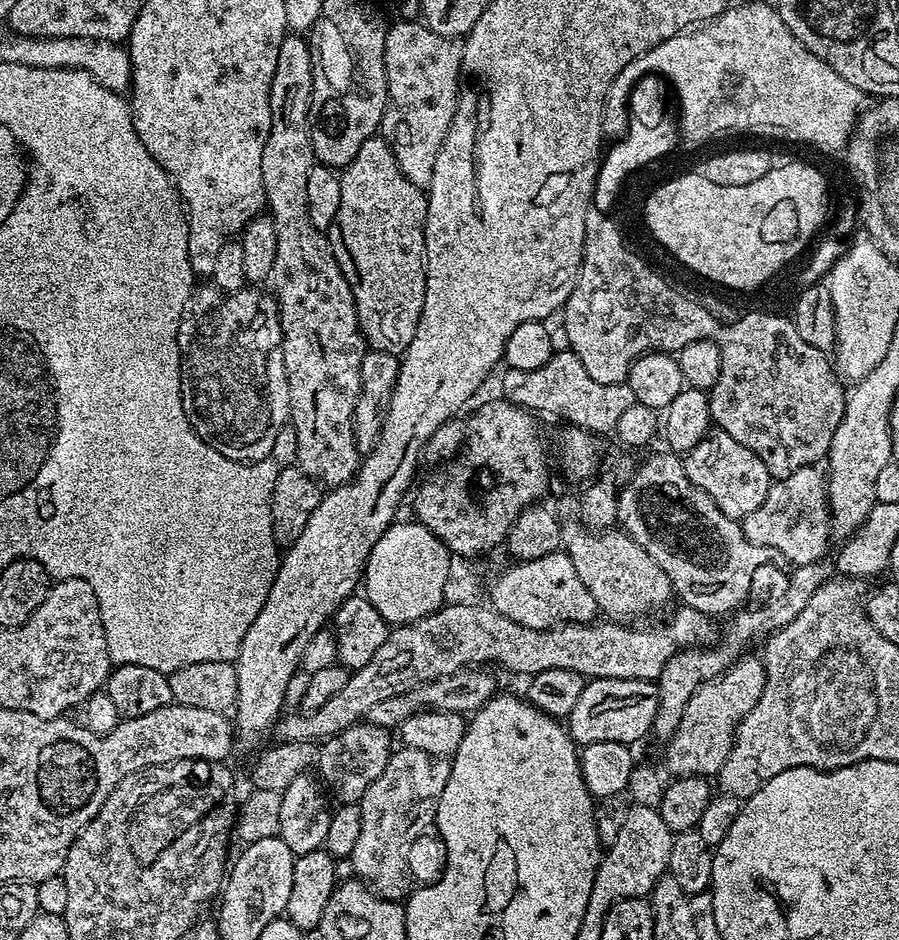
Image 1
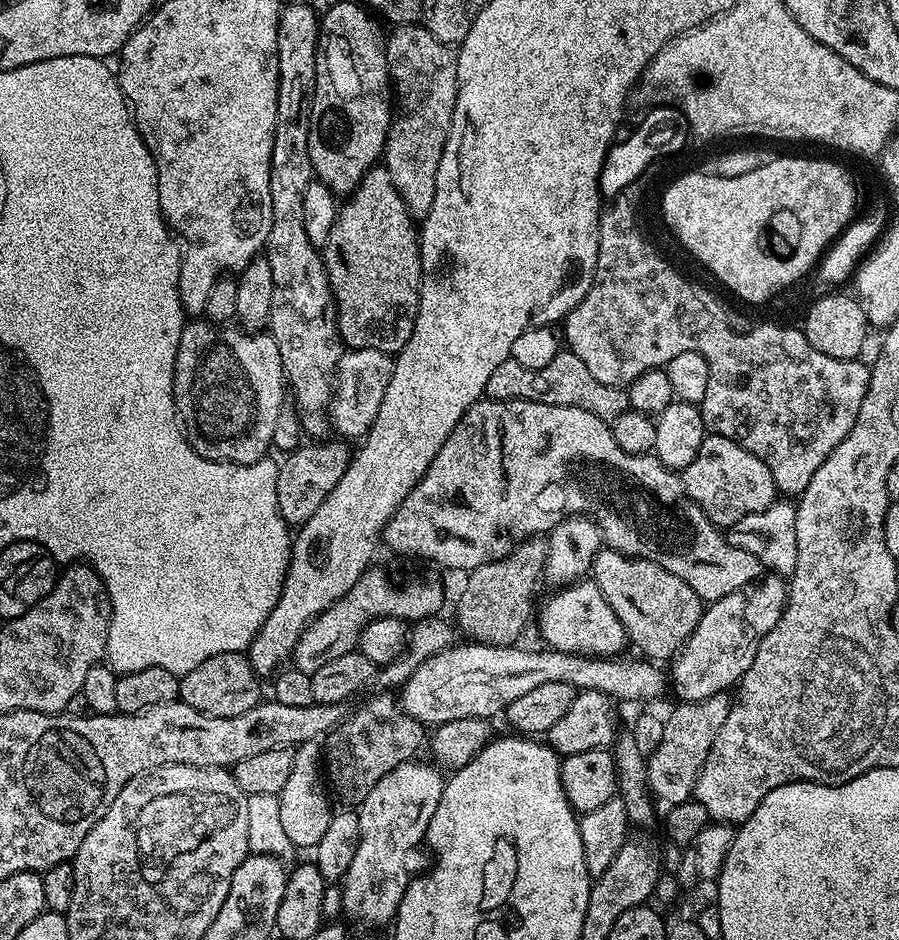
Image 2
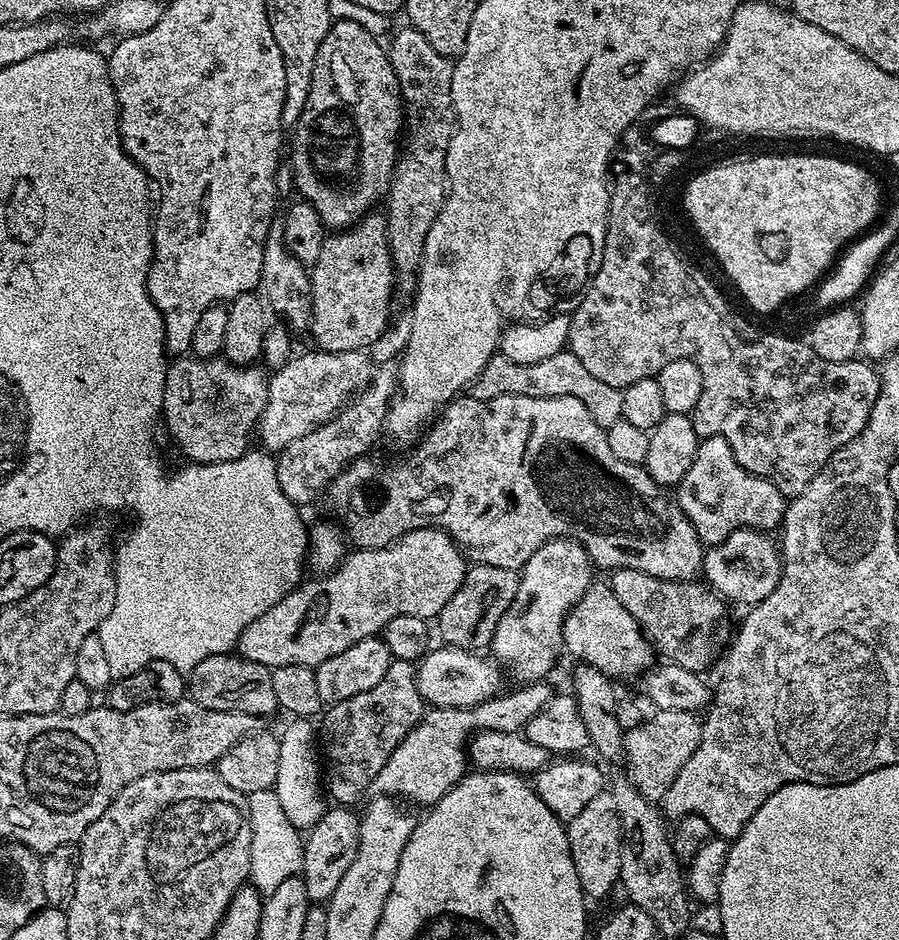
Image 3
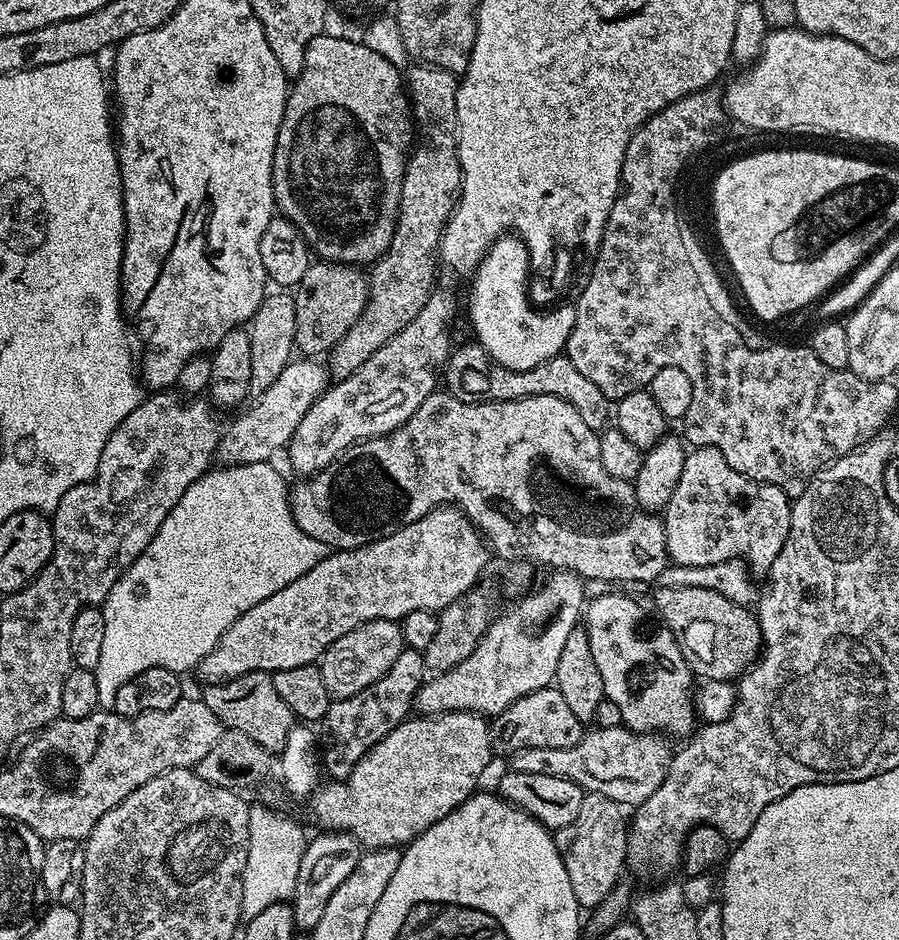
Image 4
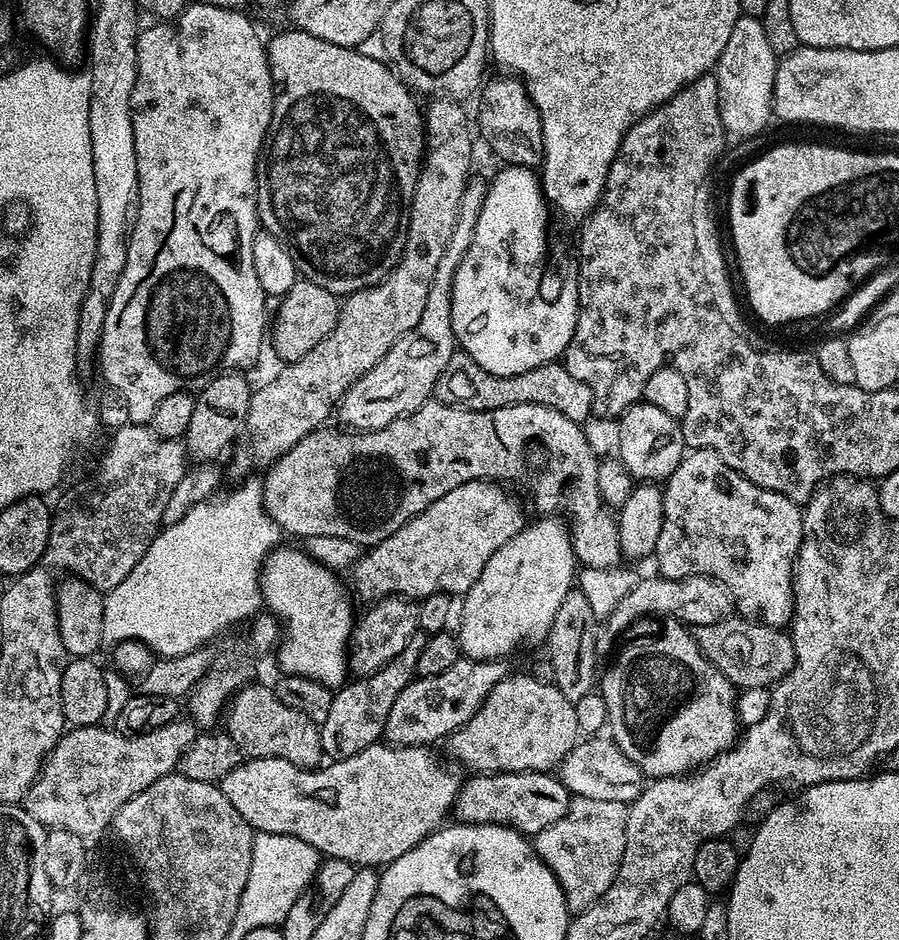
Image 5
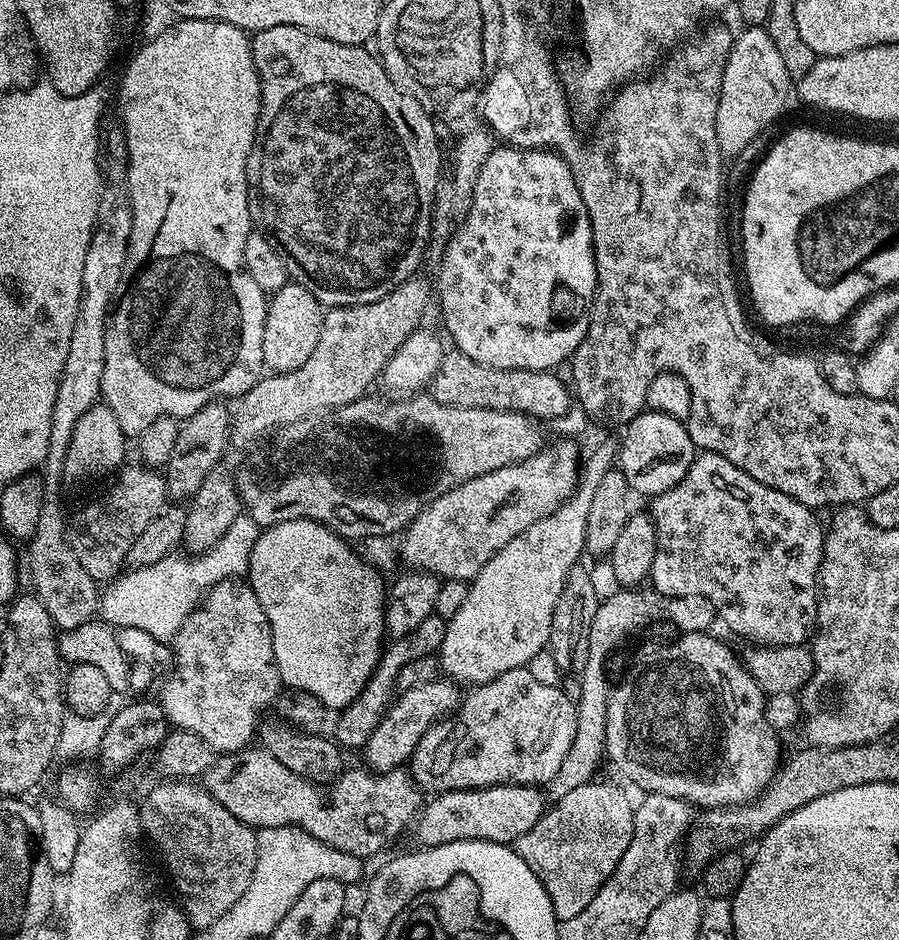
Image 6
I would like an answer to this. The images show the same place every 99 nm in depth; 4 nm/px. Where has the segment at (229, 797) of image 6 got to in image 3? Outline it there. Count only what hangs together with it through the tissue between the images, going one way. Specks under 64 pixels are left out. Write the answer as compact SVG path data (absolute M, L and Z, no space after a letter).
M528 682L516 687L520 688L497 694L491 700L475 704L472 708L429 707L423 720L399 741L389 754L389 760L378 771L375 791L380 794L395 794L405 801L413 800L416 804L424 804L423 806L437 804L465 776L470 764L468 742L477 732L499 728L522 730L530 722L530 718L534 718L534 714L541 712L552 701L554 695L554 689L548 682Z

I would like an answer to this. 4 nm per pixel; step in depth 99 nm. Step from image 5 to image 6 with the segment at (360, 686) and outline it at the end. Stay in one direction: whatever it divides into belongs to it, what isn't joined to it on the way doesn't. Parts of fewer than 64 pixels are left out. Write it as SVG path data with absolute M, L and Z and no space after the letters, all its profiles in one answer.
M436 613L427 616L421 625L416 626L409 634L393 637L381 652L379 662L376 664L374 674L366 682L358 698L345 707L339 716L334 728L333 737L341 747L362 748L370 734L384 716L387 707L391 704L395 693L396 680L402 666L412 662L414 658L424 655L435 655L445 636L446 622Z

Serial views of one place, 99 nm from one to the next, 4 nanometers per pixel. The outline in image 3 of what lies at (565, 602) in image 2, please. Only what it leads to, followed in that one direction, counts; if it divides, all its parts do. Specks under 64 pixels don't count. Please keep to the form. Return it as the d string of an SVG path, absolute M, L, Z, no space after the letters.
M593 583L564 619L564 646L567 655L577 656L577 661L593 664L609 678L616 676L639 677L653 667L652 641L638 626L634 614L618 602L614 590L607 583Z

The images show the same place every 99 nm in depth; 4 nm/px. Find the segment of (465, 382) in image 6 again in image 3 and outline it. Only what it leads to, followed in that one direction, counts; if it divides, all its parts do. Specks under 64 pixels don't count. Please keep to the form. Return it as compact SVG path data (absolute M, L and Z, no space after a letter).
M570 350L554 354L550 358L542 358L542 362L514 362L503 354L490 358L490 362L480 372L470 388L471 395L489 400L499 396L529 396L530 398L562 398L573 396L590 410L590 418L598 422L598 426L607 430L622 418L622 391L594 378L586 366Z

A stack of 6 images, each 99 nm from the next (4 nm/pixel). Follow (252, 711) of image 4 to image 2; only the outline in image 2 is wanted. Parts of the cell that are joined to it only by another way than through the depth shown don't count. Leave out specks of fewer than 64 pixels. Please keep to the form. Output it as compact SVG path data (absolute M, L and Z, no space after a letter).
M223 652L206 658L206 662L194 666L185 676L180 677L179 703L190 706L207 716L234 718L246 714L255 704L261 703L261 679L257 676L252 663L243 652Z

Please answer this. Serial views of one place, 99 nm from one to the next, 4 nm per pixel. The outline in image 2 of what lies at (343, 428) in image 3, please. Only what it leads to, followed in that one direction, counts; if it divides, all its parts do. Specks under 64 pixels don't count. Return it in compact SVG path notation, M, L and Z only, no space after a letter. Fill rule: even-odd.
M339 439L323 442L308 442L303 446L296 447L292 452L287 453L278 464L278 510L280 517L290 526L299 526L307 522L326 502L326 494L338 486L338 478L348 469L350 459L350 448ZM324 443L325 444L320 444ZM284 460L284 461L283 461Z

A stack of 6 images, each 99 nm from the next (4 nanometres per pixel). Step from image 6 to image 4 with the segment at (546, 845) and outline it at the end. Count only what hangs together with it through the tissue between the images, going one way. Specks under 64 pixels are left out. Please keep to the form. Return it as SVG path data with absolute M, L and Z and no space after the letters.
M588 794L584 797L584 805L580 816L570 822L570 826L562 826L555 829L554 835L558 854L566 866L566 874L570 874L570 886L574 886L574 898L578 898L581 909L594 910L607 896L617 891L620 880L620 871L625 871L628 858L628 829L629 821L624 820L625 809L618 802L610 798L602 798L595 794Z

